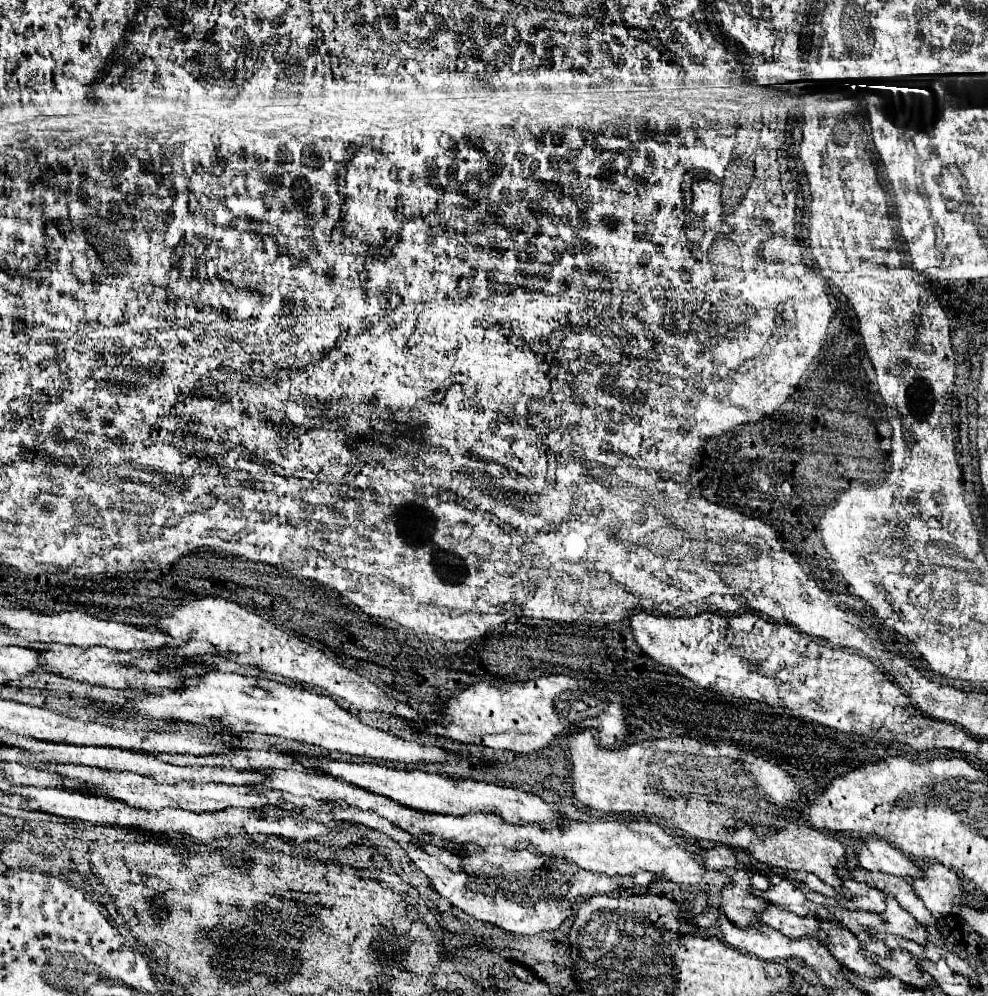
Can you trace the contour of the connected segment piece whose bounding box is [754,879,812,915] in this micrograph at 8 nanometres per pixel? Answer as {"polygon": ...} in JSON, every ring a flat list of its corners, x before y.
{"polygon":[[780,879,772,889,768,891,754,891,762,899,774,905,782,905,788,911,794,911,798,915,812,915,812,901,806,897,806,893,798,887,794,887,792,881]]}

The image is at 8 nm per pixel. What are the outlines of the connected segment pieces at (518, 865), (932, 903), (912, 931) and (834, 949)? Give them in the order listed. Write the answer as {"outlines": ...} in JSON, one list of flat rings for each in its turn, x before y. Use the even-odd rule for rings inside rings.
{"outlines":[[[350,807,352,809,352,817,360,823,366,825,370,829,382,831,386,835,390,835,406,853,408,857,430,877,430,881,434,883,436,891,446,897,454,907,462,909,464,913,492,923,496,927,502,927,506,931,518,933,518,935,536,935,542,931,552,931,564,925,566,919,570,919,580,901,584,901,586,897,592,895,604,895,608,891,612,891,612,883,620,883,618,877,606,877,606,875,596,875,596,873,588,873,580,867,576,867,572,861,536,861,534,855,530,855,530,851,520,851,520,853,512,853,512,851,498,851,498,847,486,847,486,849,478,849,476,845,468,845,466,849,472,849,468,857,464,857,464,869,460,873,454,873,452,869,444,867,436,857,428,855,420,845,418,839,414,839,410,833,402,831,400,827,392,825,388,819,380,817,374,811,362,811,358,807],[468,869,530,869,530,871,520,871,520,879,512,879,512,883,508,887,500,887,500,875,498,871,494,871,492,875,486,873,486,877,468,877]],[[932,865,924,871,924,879,912,883,924,905,940,917,956,917,964,901,960,877,944,865]],[[888,897,888,907,886,907,882,919,886,921,886,927,884,927,886,933,894,933,894,935,912,939,912,941,916,941,918,945,928,945,926,927,920,925,910,913,906,913,906,911,896,903,894,897]],[[822,921,822,929,826,933,830,953,848,971,858,973,862,977,870,977,870,979,882,979,886,975,886,971,880,965,876,965,868,953,862,951,860,941,848,929,838,927,836,921]]]}

